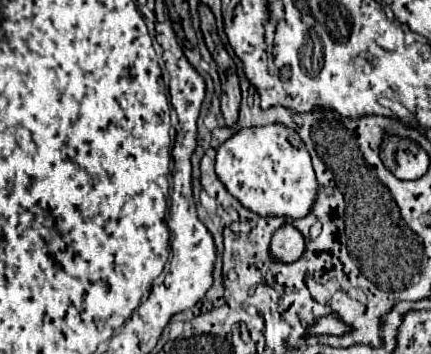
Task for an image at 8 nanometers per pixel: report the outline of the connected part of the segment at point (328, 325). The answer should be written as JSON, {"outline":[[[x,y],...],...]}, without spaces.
{"outline":[[[329,314],[329,316],[323,316],[319,318],[311,328],[309,328],[309,334],[345,334],[349,332],[351,328],[347,324],[343,324],[335,314]]]}

